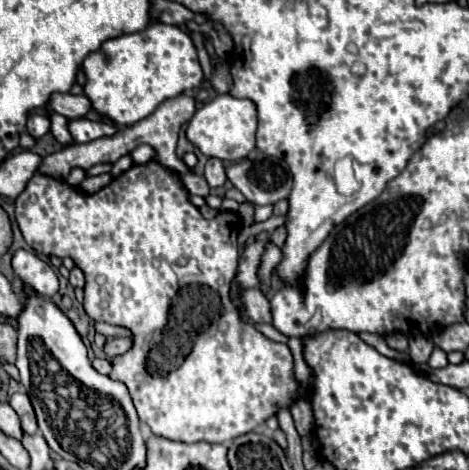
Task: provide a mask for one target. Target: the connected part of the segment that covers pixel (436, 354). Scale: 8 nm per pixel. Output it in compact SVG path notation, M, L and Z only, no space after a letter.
M435 348L429 362L427 362L431 368L445 368L449 362L447 362L447 354L441 350L441 348Z

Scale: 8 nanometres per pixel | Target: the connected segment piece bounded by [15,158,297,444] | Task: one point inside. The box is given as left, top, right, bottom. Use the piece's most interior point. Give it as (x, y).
(196, 372)

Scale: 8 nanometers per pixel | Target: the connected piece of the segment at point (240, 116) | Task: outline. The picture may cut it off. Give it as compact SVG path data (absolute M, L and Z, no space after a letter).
M219 94L205 106L201 106L187 126L187 138L205 154L221 158L225 164L239 162L255 150L257 132L257 110L253 102L233 98L231 94Z

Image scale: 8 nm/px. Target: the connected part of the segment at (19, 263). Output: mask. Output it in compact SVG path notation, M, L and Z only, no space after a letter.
M17 250L13 256L13 270L23 280L23 284L33 288L41 296L53 296L59 290L59 280L51 264L43 262L33 252Z

